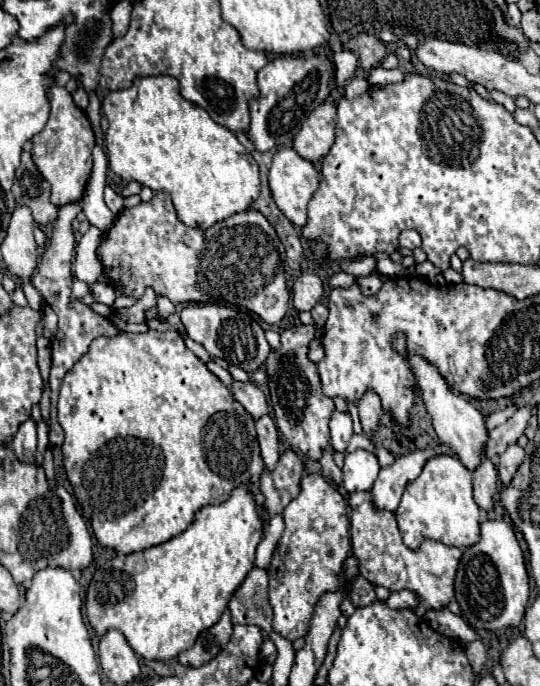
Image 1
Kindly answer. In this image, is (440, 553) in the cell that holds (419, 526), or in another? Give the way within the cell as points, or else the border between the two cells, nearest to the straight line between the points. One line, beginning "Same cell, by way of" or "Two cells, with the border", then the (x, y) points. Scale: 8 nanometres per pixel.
Two cells, with the border (395, 512), (402, 540), (408, 548), (418, 550), (420, 544), (424, 543), (424, 540), (430, 539), (462, 550)

